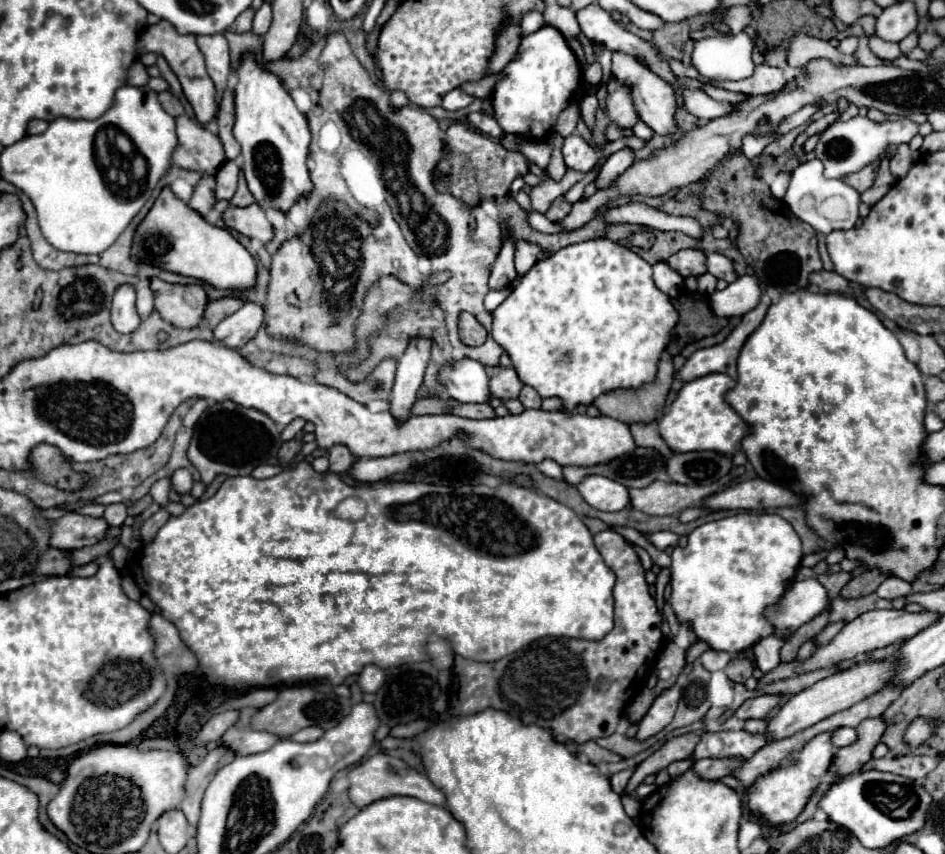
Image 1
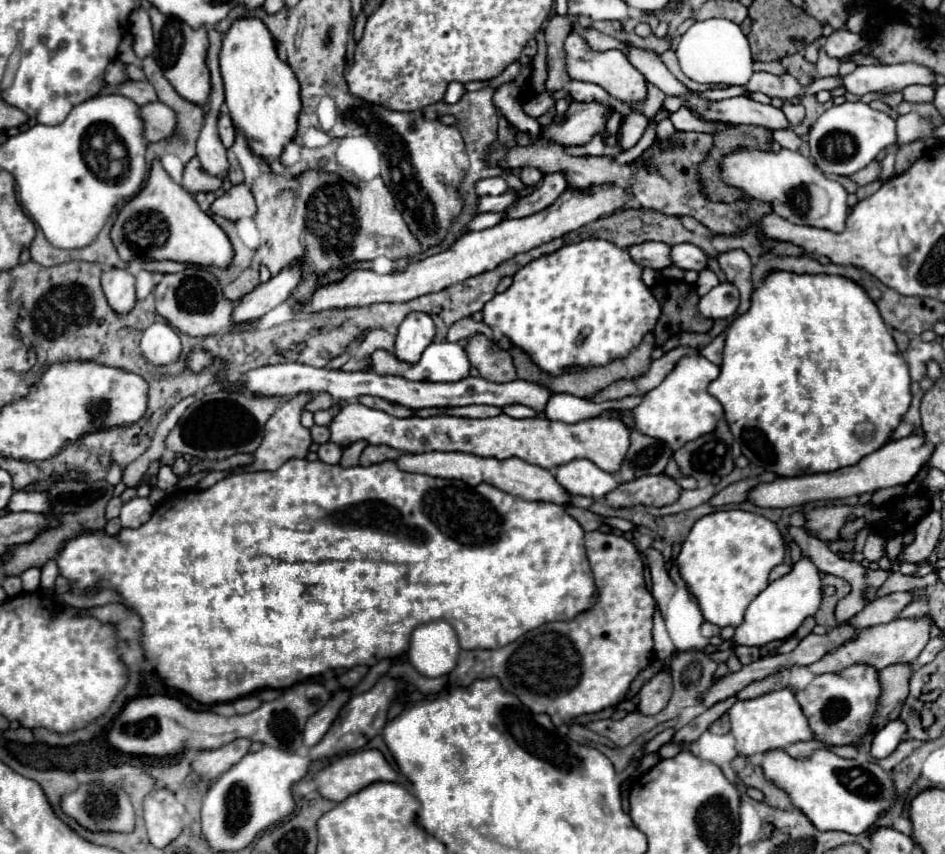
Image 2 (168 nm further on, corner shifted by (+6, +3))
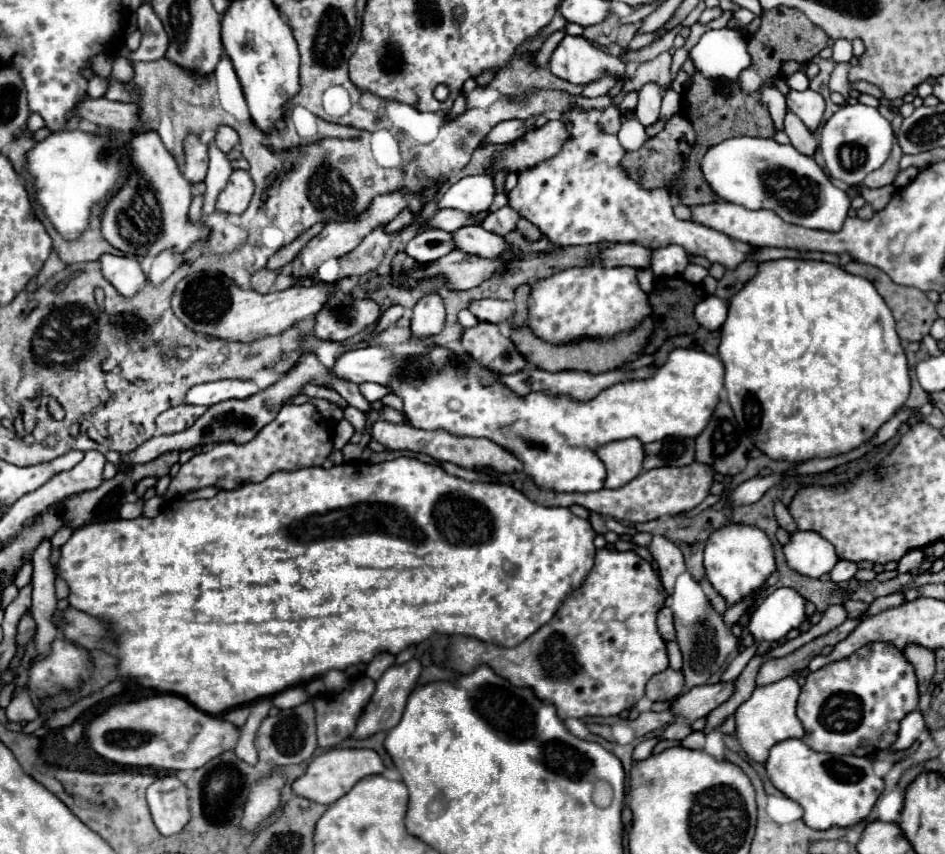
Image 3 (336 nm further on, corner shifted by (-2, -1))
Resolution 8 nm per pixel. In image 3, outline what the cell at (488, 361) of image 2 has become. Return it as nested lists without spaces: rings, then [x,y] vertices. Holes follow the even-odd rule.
[[[479,321],[475,327],[463,329],[461,345],[481,365],[503,375],[517,373],[527,365],[525,357],[517,353],[513,341],[501,333],[499,325],[487,321]]]

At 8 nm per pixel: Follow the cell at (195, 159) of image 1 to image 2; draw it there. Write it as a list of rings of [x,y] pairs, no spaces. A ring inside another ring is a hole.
[[[161,101],[143,105],[141,117],[145,121],[145,137],[151,143],[165,141],[165,137],[171,137],[173,129],[177,129],[177,117],[173,117],[173,109]]]

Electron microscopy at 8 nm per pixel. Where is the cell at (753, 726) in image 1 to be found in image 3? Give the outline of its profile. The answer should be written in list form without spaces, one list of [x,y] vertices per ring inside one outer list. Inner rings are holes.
[[[785,677],[775,681],[773,685],[763,685],[753,691],[753,695],[735,711],[737,719],[737,739],[741,749],[749,755],[749,759],[757,763],[765,763],[769,757],[769,749],[785,739],[801,739],[805,729],[795,715],[795,705],[799,699],[799,683],[793,677]]]

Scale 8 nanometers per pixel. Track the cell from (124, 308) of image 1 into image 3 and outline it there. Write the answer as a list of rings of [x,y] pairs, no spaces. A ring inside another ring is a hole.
[[[101,255],[99,265],[103,277],[125,297],[133,297],[147,281],[145,273],[141,271],[139,263],[133,257],[117,257],[117,255]]]

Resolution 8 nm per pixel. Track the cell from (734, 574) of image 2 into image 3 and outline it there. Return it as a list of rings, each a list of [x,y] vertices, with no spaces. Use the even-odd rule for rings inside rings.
[[[727,525],[715,531],[705,547],[705,571],[709,583],[727,599],[729,605],[735,605],[753,591],[759,591],[765,579],[775,571],[773,545],[769,537],[751,525]]]

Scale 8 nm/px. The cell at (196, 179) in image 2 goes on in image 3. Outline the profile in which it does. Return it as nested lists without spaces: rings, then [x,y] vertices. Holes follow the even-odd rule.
[[[189,133],[189,137],[185,137],[185,179],[191,183],[199,183],[205,179],[207,175],[207,145],[201,143],[201,139],[193,133]]]

